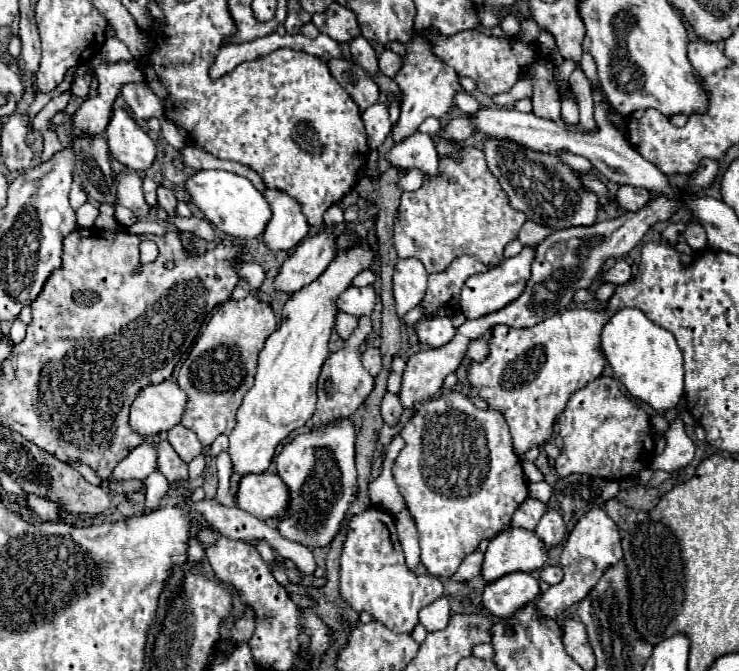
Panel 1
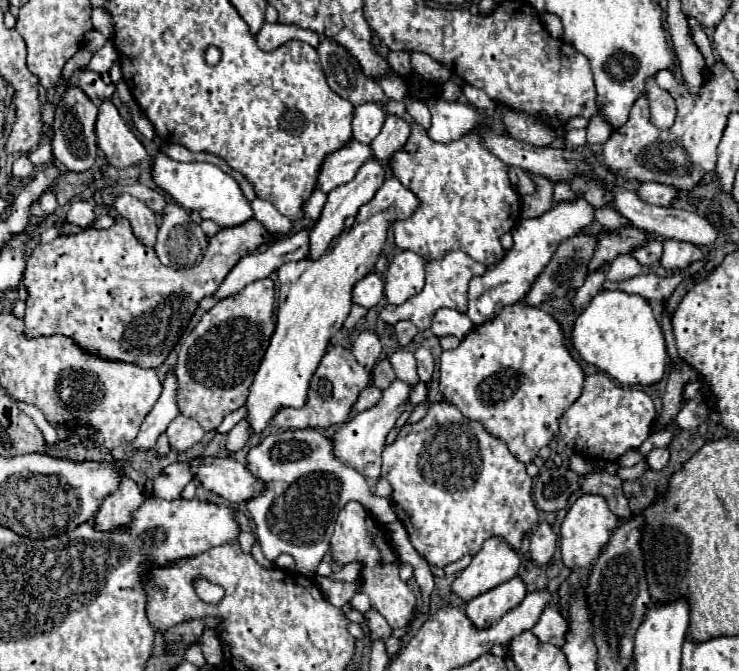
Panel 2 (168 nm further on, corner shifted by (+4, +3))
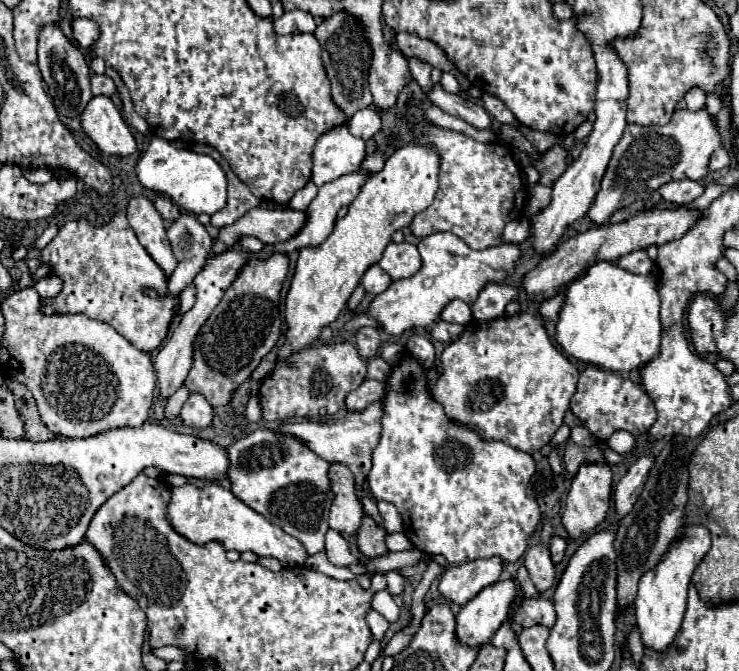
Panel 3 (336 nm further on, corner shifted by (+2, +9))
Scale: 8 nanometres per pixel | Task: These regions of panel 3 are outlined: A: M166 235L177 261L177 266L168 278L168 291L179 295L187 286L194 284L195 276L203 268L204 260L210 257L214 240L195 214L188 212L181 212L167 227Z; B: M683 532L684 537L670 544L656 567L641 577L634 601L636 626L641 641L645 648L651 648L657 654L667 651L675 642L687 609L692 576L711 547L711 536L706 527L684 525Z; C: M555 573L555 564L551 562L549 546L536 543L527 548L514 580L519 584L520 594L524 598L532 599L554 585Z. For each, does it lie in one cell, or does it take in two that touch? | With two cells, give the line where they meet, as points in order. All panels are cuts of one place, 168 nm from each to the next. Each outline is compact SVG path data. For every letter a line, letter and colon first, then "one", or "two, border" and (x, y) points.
A: one
B: one
C: two, border (522, 562), (528, 571), (534, 588), (539, 593)

